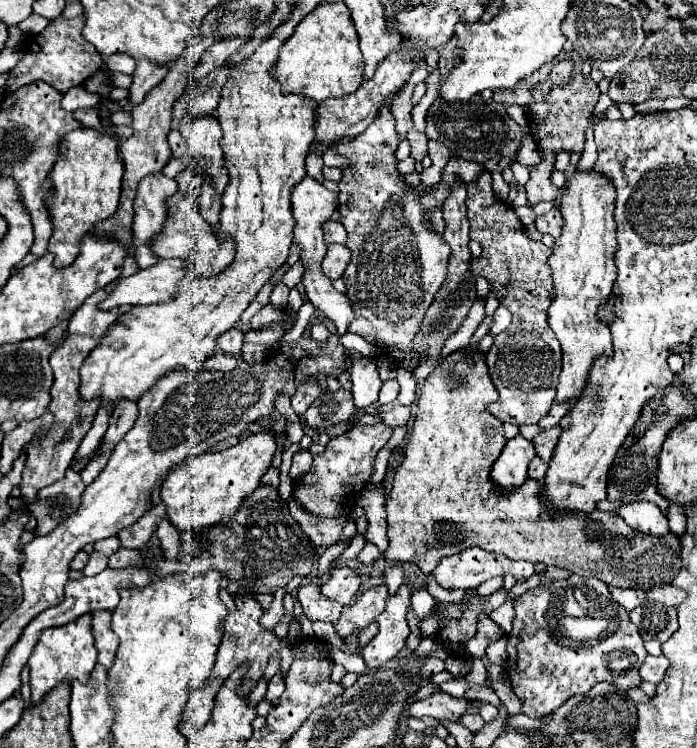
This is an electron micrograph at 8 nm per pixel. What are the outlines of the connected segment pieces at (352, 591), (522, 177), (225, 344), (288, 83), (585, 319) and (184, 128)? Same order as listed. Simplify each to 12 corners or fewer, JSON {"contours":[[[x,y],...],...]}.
{"contours":[[[332,568],[322,594],[348,606],[360,588],[354,568]],[[518,162],[510,168],[518,184],[528,182],[528,168]],[[232,328],[218,338],[218,348],[240,356],[244,334]],[[322,2],[280,48],[270,74],[322,102],[362,84],[344,2]],[[574,174],[548,260],[562,346],[556,404],[612,356],[614,186]],[[216,116],[182,122],[194,160],[216,190],[228,186]]]}

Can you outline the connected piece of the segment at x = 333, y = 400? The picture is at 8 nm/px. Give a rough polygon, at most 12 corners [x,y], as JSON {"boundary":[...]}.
{"boundary":[[326,392],[304,414],[312,428],[352,418],[352,394]]}

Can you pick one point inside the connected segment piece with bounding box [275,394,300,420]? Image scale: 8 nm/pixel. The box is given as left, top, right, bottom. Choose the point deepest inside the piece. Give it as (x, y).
(283, 403)

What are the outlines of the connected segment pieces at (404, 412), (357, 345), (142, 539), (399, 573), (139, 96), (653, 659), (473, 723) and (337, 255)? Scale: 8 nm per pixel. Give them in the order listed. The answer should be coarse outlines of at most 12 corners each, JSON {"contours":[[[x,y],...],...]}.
{"contours":[[[390,408],[380,420],[390,426],[404,426],[410,408]],[[347,332],[340,342],[349,350],[377,356],[378,348],[359,335]],[[161,503],[124,528],[118,538],[126,548],[144,548],[166,515]],[[402,566],[386,569],[385,583],[390,595],[403,584]],[[146,58],[136,60],[130,102],[144,96],[162,82],[168,66],[156,66]],[[648,656],[640,668],[644,682],[658,684],[666,656]],[[468,712],[460,718],[460,724],[472,732],[482,728],[482,716]],[[328,244],[322,272],[342,278],[350,262],[348,246]]]}

